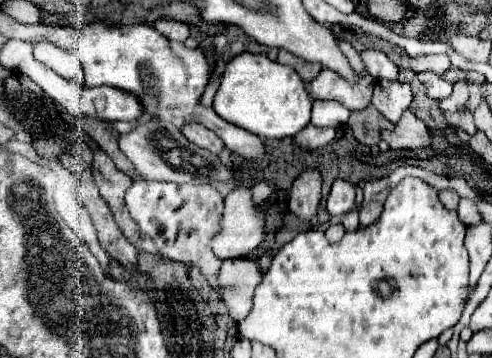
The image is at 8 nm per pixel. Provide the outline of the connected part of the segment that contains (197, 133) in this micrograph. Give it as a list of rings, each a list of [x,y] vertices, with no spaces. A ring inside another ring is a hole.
[[[188,124],[188,126],[182,126],[182,134],[184,134],[188,140],[192,140],[196,146],[202,146],[202,148],[214,152],[214,154],[220,154],[222,148],[224,148],[222,140],[220,140],[214,132],[206,130],[202,124]]]

